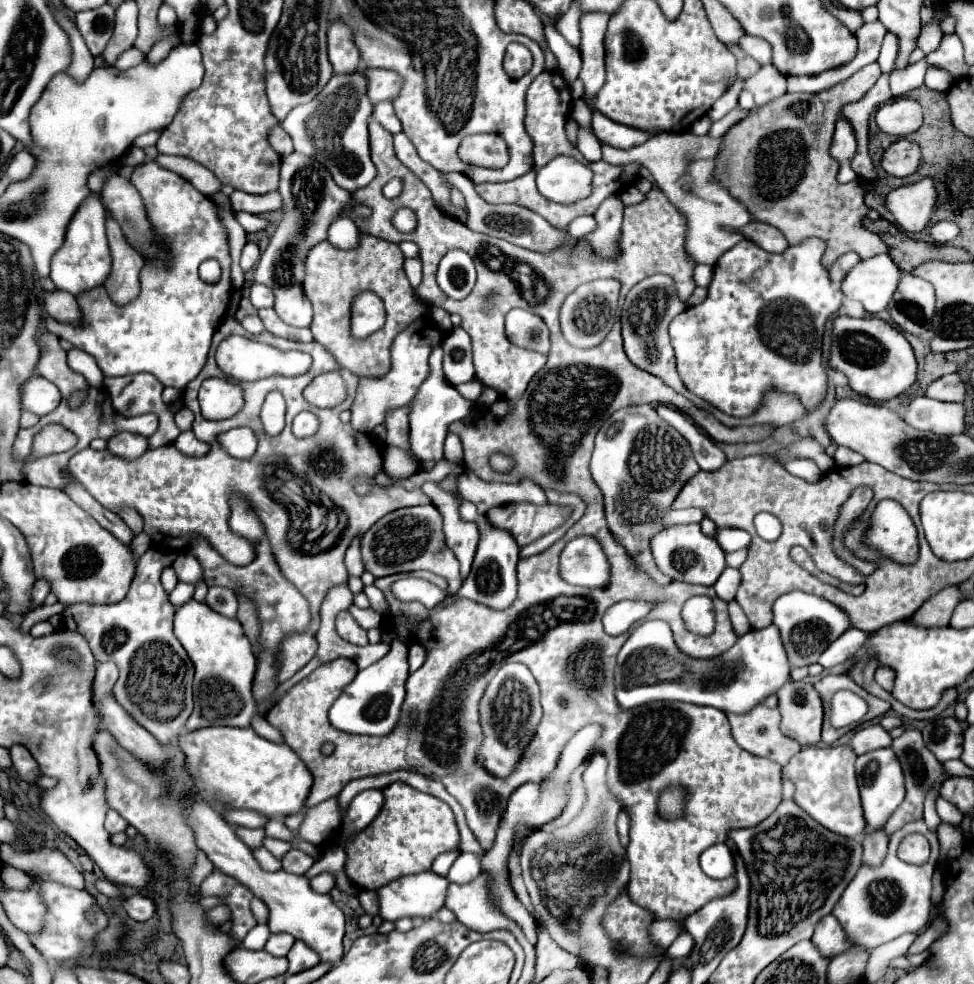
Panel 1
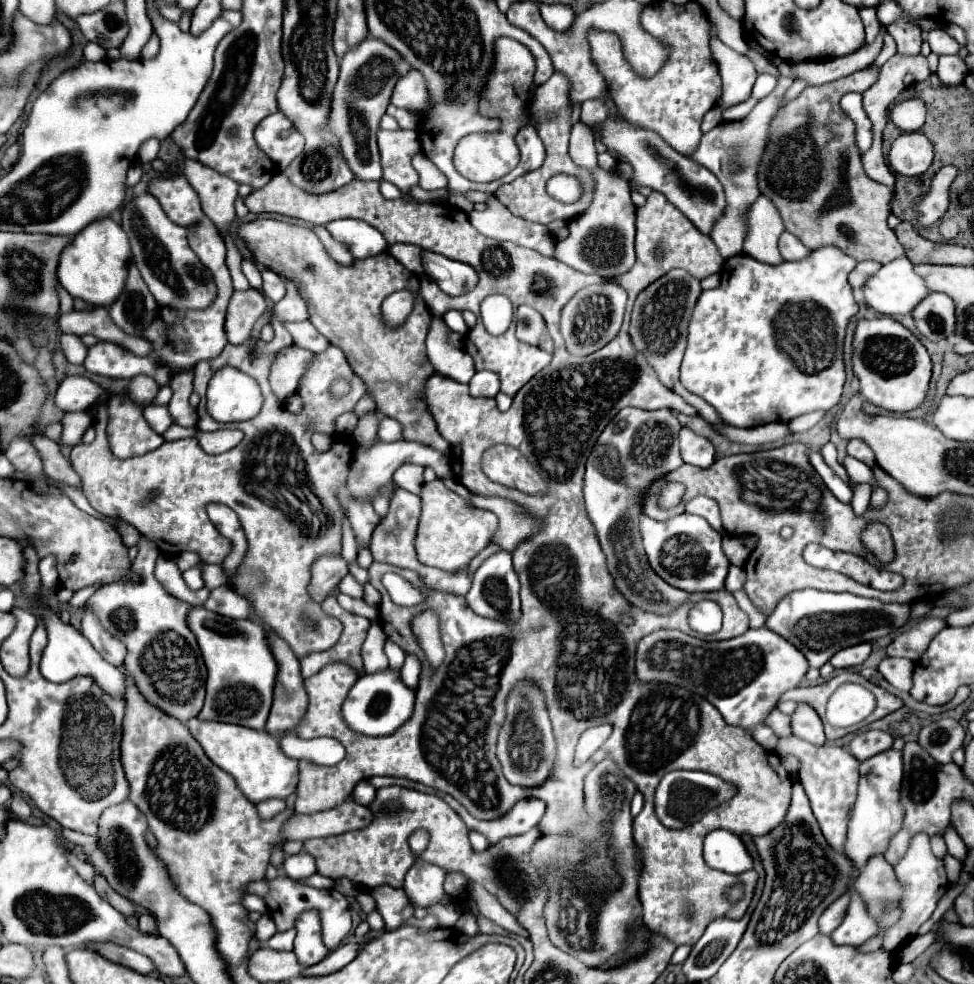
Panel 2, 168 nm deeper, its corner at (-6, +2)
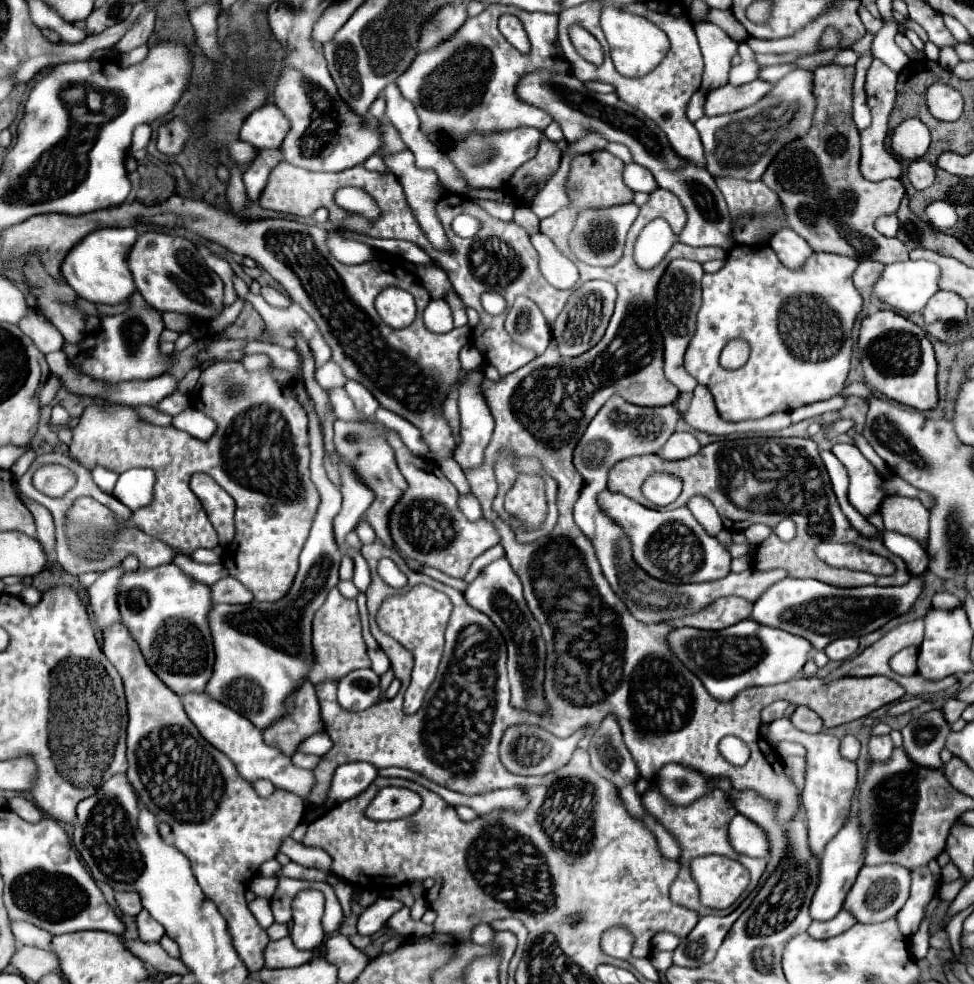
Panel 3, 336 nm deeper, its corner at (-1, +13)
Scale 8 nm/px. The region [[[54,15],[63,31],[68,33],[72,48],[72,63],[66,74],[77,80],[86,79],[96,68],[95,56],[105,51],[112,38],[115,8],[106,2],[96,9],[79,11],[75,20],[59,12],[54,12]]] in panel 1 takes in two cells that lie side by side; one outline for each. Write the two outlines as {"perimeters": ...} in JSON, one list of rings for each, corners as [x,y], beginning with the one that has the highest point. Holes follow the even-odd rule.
{"perimeters":[[[[106,2],[96,9],[79,11],[75,14],[73,23],[82,34],[92,56],[100,55],[105,51],[113,35],[115,8]]],[[[54,12],[54,15],[63,31],[68,33],[72,48],[72,63],[71,67],[68,67],[66,70],[66,74],[72,75],[72,78],[77,80],[86,79],[93,69],[96,68],[95,56],[92,56],[92,53],[88,50],[86,42],[84,42],[80,31],[77,31],[73,20],[59,12]]]]}

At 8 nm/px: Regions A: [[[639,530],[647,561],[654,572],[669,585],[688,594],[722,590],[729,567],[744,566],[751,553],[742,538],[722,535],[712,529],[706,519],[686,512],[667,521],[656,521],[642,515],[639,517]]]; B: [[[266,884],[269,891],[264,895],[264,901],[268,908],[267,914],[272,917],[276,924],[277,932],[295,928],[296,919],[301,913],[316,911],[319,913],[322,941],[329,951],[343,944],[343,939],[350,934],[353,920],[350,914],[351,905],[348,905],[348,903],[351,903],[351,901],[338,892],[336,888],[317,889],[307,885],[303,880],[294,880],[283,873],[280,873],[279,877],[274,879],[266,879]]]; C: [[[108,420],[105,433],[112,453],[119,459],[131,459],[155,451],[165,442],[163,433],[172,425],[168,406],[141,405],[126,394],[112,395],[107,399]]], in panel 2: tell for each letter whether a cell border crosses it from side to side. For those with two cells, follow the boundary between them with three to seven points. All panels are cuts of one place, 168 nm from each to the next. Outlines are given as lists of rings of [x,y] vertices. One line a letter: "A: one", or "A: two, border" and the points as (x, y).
A: two, border (724, 535), (721, 546), (731, 564)
B: one
C: two, border (144, 405), (142, 415), (147, 424), (162, 435)

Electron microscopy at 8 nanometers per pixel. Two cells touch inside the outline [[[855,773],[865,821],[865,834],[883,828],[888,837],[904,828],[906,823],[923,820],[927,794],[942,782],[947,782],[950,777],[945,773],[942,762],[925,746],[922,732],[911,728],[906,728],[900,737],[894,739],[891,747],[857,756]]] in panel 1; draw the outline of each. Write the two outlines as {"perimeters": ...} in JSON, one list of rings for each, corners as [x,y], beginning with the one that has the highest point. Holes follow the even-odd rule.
{"perimeters":[[[[906,728],[900,737],[892,741],[891,748],[902,766],[905,779],[905,799],[901,803],[900,808],[886,822],[886,826],[883,827],[885,835],[888,837],[895,833],[895,831],[904,828],[906,823],[923,820],[924,802],[927,800],[927,794],[933,788],[941,785],[942,782],[947,782],[947,779],[950,777],[945,773],[942,762],[938,761],[936,756],[925,746],[920,730]]],[[[887,747],[857,756],[855,773],[860,792],[861,811],[865,821],[865,834],[871,834],[886,826],[886,822],[900,808],[905,799],[905,779],[902,766],[896,754],[892,752],[892,748]]]]}

